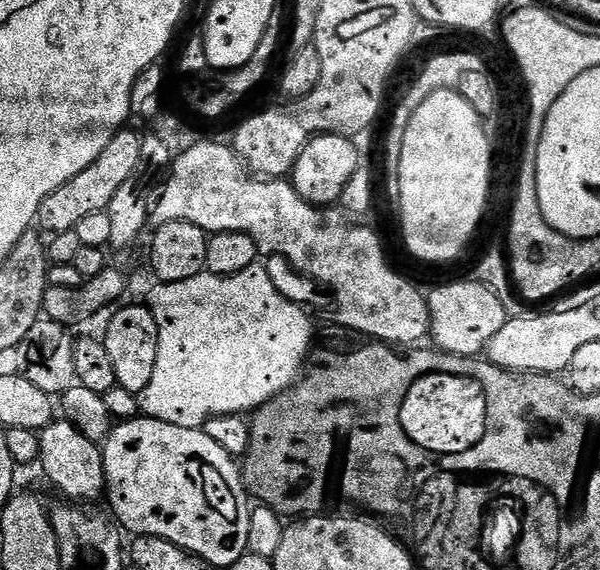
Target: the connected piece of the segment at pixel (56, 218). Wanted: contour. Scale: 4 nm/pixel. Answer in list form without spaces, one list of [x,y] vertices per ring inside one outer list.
[[[133,130],[117,132],[112,138],[112,142],[108,142],[108,146],[104,146],[100,158],[96,158],[96,162],[92,162],[92,166],[88,166],[83,172],[76,174],[76,178],[72,178],[67,184],[60,186],[52,194],[48,194],[48,198],[44,198],[44,202],[40,202],[37,227],[43,233],[47,232],[46,234],[53,237],[56,234],[73,232],[76,226],[80,226],[80,221],[87,214],[106,211],[110,207],[112,198],[116,198],[116,193],[120,191],[120,186],[124,186],[124,182],[131,180],[141,169],[142,141],[143,137]]]

